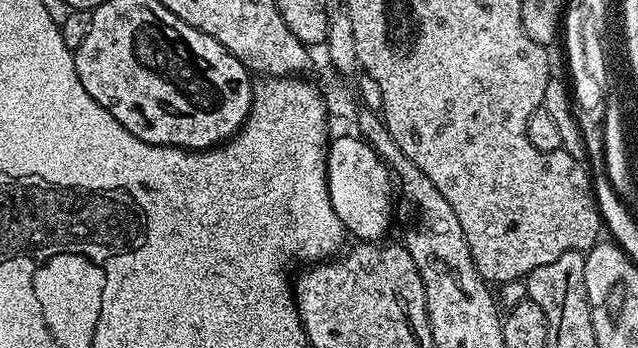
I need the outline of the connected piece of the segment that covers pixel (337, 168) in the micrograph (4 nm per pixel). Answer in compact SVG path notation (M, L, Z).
M334 135L327 149L325 165L329 171L331 206L335 206L335 214L339 214L339 222L343 222L350 237L357 236L353 238L361 242L377 242L393 220L395 180L377 151L360 135L352 135Z

